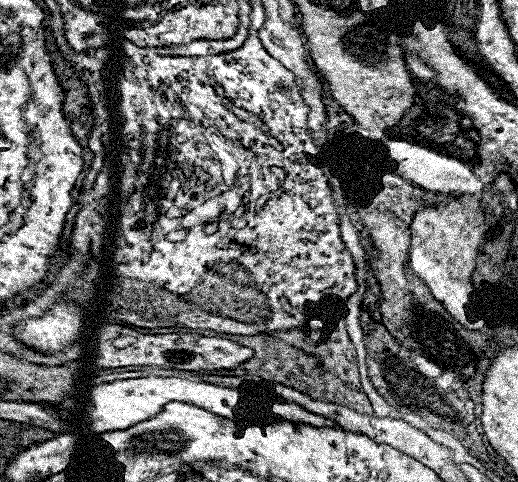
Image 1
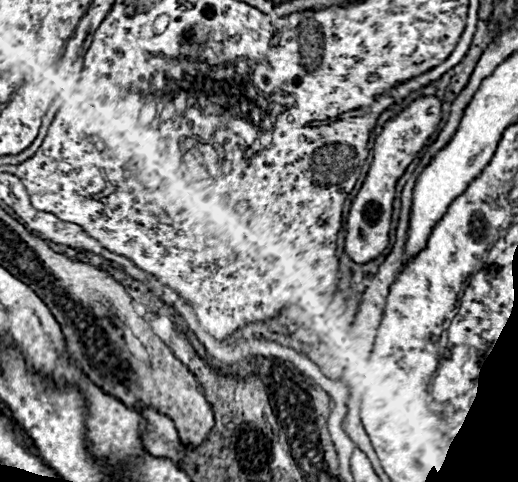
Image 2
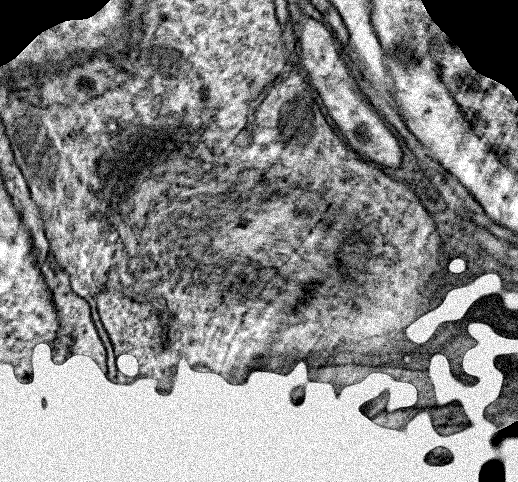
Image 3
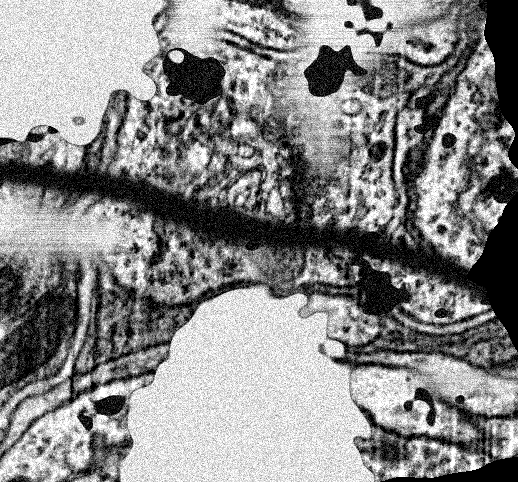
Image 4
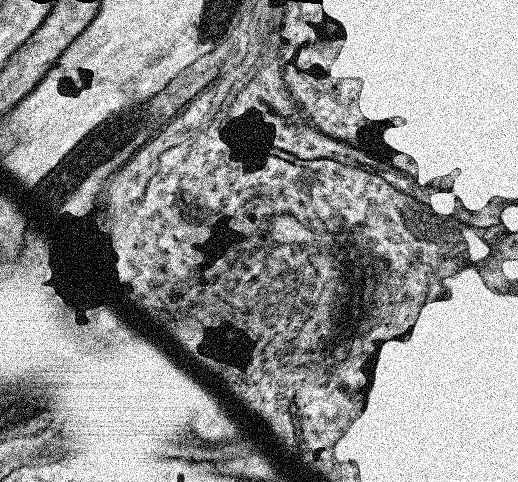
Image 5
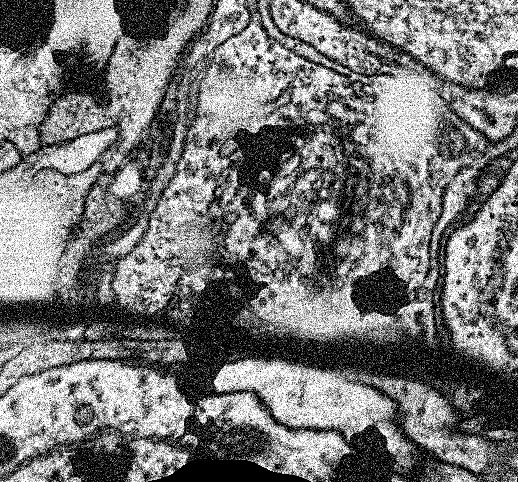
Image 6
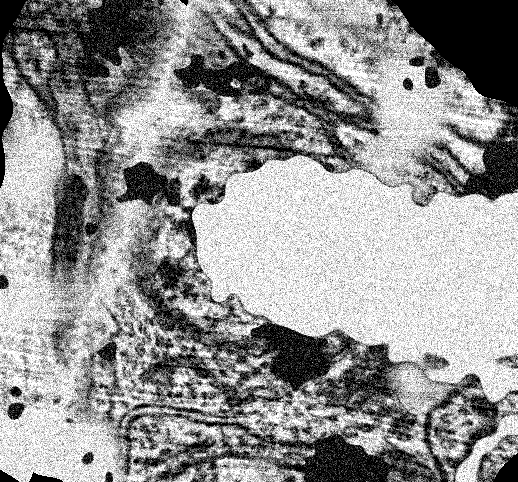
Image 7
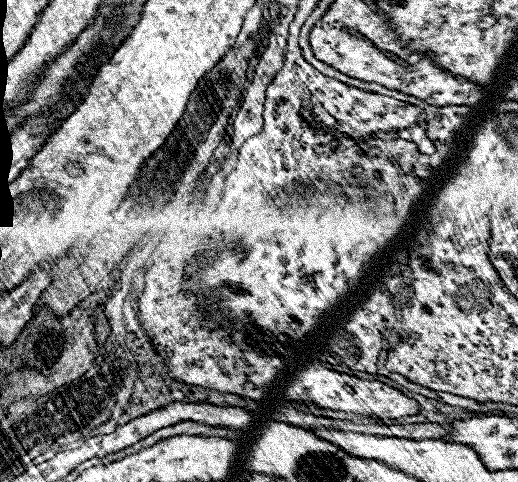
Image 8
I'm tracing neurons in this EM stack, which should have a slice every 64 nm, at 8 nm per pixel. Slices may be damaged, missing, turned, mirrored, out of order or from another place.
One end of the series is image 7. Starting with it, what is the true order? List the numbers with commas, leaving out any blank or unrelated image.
7, 8, 3, 5, 2, 4, 6, 1

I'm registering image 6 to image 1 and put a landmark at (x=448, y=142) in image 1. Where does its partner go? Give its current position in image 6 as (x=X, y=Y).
(x=70, y=120)

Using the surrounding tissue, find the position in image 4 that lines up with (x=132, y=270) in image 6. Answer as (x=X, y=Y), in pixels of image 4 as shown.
(x=113, y=220)

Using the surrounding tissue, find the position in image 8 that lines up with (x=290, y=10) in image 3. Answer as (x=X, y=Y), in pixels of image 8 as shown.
(x=441, y=403)

